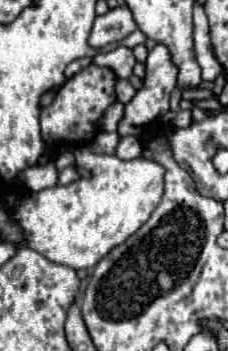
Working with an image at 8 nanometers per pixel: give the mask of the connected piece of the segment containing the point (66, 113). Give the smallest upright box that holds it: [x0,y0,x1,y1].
[39,64,117,164]

